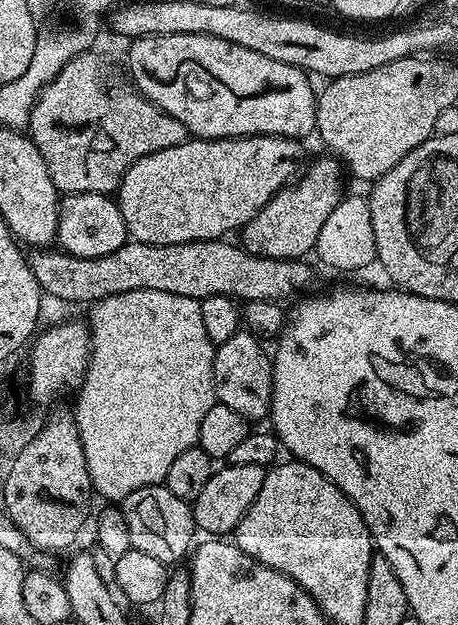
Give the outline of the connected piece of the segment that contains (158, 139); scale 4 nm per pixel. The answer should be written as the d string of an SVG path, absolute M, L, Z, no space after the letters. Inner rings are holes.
M95 52L79 54L69 60L57 73L56 78L44 86L32 106L29 137L37 144L49 168L49 176L59 189L60 195L114 195L122 183L126 170L135 161L153 152L161 152L165 148L173 148L188 141L188 130L176 118L169 116L164 110L158 110L148 98L143 97L126 81L115 82L111 87L107 87L110 82L111 74Z

